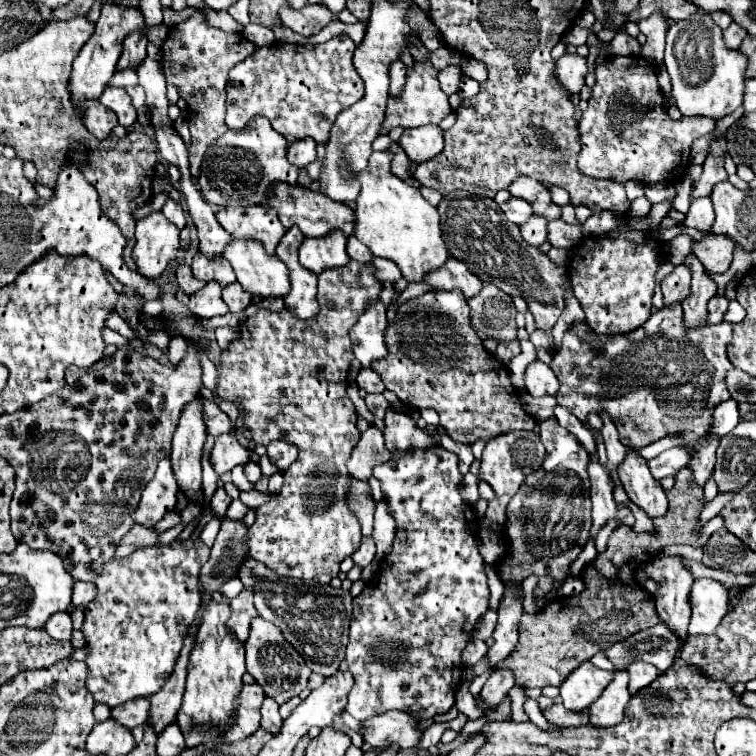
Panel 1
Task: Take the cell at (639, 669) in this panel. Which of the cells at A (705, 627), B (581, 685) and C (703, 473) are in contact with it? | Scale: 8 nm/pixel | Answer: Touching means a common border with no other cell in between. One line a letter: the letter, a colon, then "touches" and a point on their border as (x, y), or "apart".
A: apart
B: apart
C: apart

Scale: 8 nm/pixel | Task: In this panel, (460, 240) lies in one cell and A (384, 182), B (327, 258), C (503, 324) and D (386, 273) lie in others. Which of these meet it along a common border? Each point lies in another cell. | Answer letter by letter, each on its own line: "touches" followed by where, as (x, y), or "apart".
A: touches (441, 232)
B: apart
C: touches (499, 288)
D: apart

